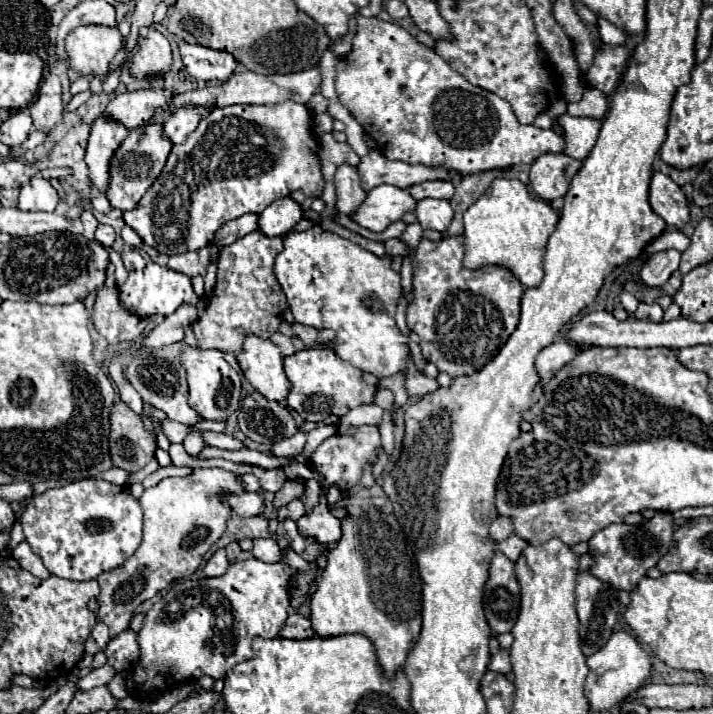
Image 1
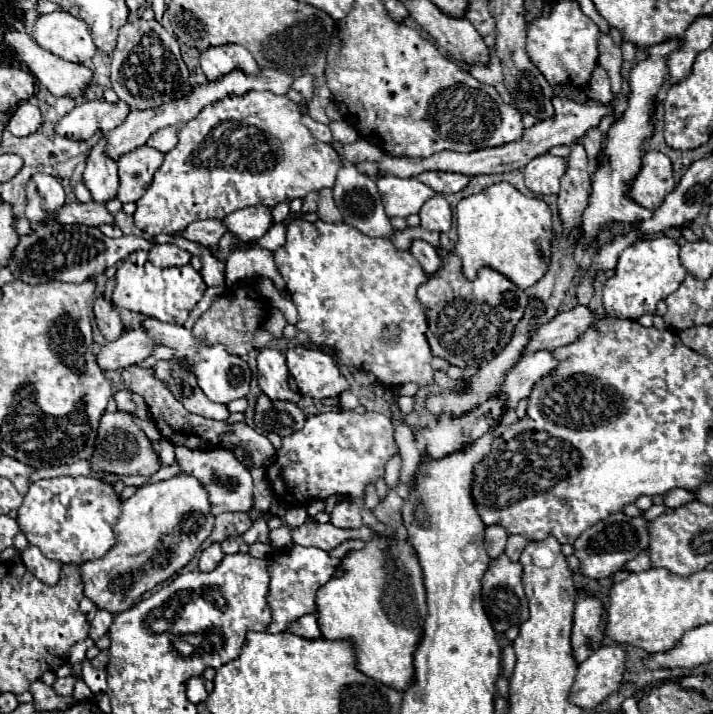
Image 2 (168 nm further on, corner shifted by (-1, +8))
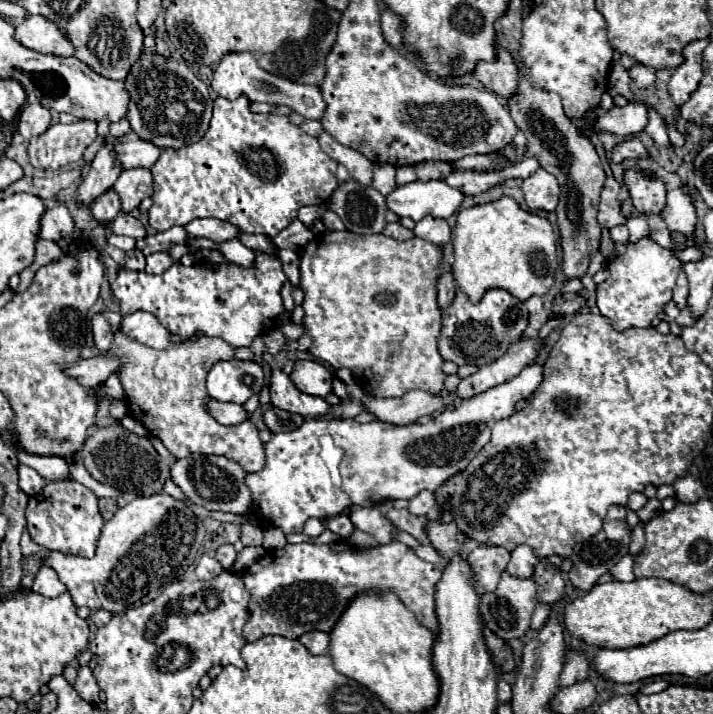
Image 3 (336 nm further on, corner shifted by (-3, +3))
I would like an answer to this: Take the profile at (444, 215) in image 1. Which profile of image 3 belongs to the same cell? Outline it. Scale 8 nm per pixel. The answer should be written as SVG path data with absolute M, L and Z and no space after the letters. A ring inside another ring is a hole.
M426 215L424 219L420 219L416 223L414 235L442 247L442 245L446 245L450 241L452 233L450 233L450 225L446 223L446 219L436 219L432 215Z

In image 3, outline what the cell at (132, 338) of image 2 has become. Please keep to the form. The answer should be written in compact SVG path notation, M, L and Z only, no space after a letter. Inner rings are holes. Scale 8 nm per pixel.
M98 355L92 359L80 359L74 365L66 367L64 373L74 377L80 385L84 387L100 387L108 375L116 373L120 361L114 357L106 357L106 355Z

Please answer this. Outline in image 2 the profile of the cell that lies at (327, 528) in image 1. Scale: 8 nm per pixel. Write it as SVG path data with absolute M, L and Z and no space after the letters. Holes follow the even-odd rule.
M340 500L330 512L330 524L334 524L336 528L360 528L362 518L358 504L350 500Z

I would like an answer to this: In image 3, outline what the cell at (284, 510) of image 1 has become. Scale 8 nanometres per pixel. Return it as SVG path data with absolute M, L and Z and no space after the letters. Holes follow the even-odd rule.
M270 527L270 529L264 531L264 543L262 543L262 547L264 547L266 551L270 551L270 549L280 549L280 547L284 547L284 545L286 545L286 535L284 535L280 529Z

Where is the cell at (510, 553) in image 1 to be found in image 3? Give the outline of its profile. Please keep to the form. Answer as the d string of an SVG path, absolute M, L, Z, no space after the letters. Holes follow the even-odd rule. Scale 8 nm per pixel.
M520 545L512 551L510 563L508 563L508 573L512 577L520 577L520 579L530 579L534 573L534 567L540 559L534 555L534 551L528 545Z

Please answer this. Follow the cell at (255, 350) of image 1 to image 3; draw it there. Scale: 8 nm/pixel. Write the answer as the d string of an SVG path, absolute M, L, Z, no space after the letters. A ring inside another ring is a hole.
M280 369L272 373L270 397L272 397L274 407L284 409L288 413L298 413L302 417L322 417L330 411L330 405L322 397L300 393L290 381L290 377Z

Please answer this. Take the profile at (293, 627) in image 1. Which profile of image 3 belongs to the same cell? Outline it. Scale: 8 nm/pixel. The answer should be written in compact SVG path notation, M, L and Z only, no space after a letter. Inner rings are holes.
M310 631L310 633L304 633L300 637L300 643L312 655L326 655L328 653L328 641L330 641L330 635L328 633L322 633L322 631Z

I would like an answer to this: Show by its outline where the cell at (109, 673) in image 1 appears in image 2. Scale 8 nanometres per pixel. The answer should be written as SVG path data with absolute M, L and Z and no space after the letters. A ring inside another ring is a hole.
M76 674L66 676L66 678L58 678L58 680L56 680L56 684L54 684L54 690L56 690L58 694L62 694L62 696L72 696L76 680L78 680L78 676L76 676Z

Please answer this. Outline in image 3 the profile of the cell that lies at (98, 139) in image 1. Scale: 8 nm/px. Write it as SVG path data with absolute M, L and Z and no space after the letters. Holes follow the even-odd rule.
M110 189L106 191L102 197L98 197L94 203L92 203L92 215L94 219L100 223L100 225L106 225L110 223L112 219L116 219L116 215L120 213L120 199L118 195Z

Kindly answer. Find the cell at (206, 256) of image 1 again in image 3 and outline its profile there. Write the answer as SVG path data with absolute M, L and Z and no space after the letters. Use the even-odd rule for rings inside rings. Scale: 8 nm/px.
M166 251L152 253L152 255L146 257L146 271L148 273L164 273L172 263L174 261L172 261L172 257Z

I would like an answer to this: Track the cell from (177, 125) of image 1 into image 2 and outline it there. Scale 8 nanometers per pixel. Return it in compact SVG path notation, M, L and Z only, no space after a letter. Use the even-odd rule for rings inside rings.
M166 126L158 132L154 132L150 138L148 138L148 146L160 150L160 152L170 152L174 146L178 144L178 128L176 126Z

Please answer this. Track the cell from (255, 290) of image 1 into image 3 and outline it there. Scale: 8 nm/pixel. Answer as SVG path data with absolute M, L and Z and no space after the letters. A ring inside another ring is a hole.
M118 331L106 355L120 359L120 371L116 375L128 397L130 417L138 419L150 435L158 437L174 457L182 459L190 453L224 455L248 473L264 467L262 441L252 421L226 427L208 413L210 395L206 391L206 375L216 361L234 359L234 349L226 341L200 337L196 341L174 341L166 349L152 349Z

